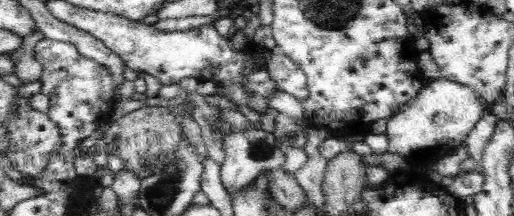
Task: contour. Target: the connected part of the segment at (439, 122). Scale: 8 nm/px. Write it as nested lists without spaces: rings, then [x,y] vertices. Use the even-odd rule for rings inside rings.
[[[446,78],[433,80],[421,88],[417,97],[403,104],[401,111],[388,121],[385,133],[389,138],[388,152],[419,161],[419,164],[436,162],[451,149],[464,144],[485,111],[487,109],[483,108],[473,88]]]

